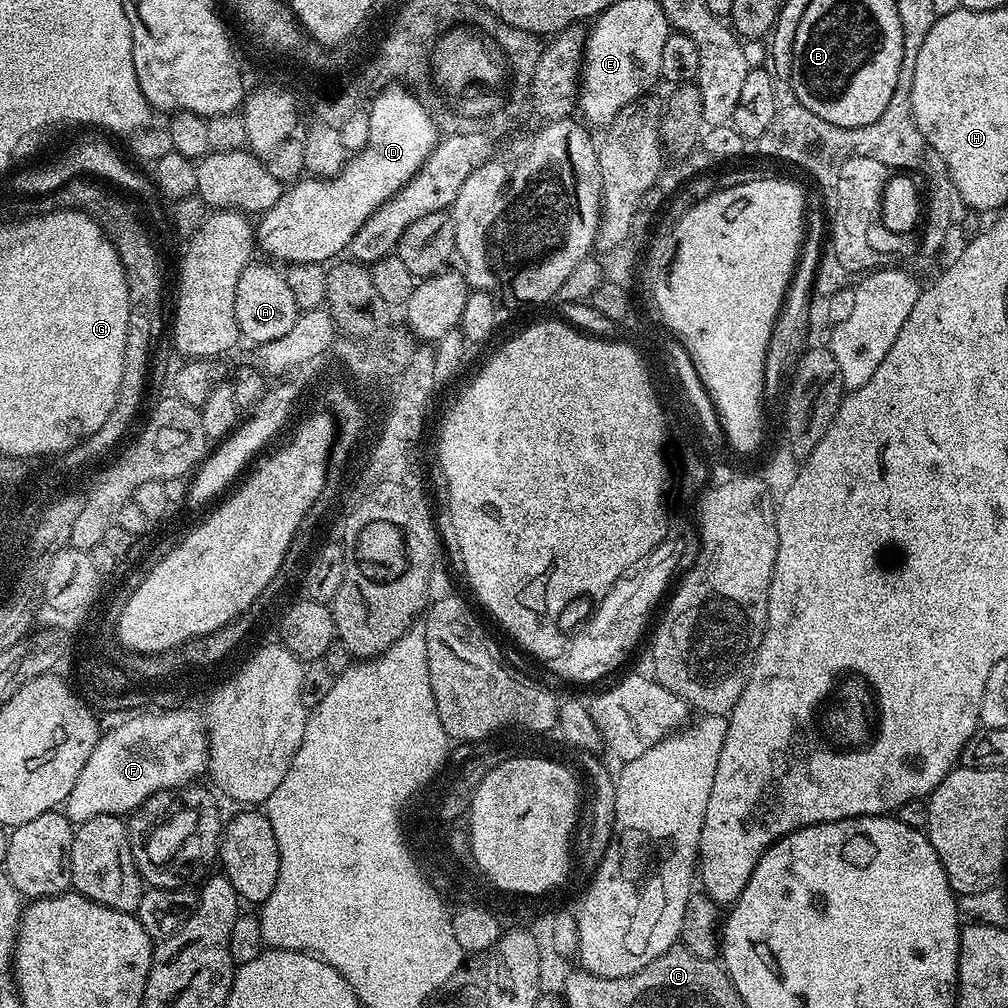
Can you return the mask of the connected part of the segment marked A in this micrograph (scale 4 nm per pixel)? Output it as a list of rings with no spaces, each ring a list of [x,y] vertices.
[[[249,262],[238,278],[238,286],[234,290],[234,314],[240,327],[241,337],[245,341],[253,340],[253,345],[259,346],[266,342],[274,342],[274,338],[282,338],[282,334],[294,326],[298,309],[294,293],[287,285],[283,271],[279,272],[271,263],[256,264]]]

